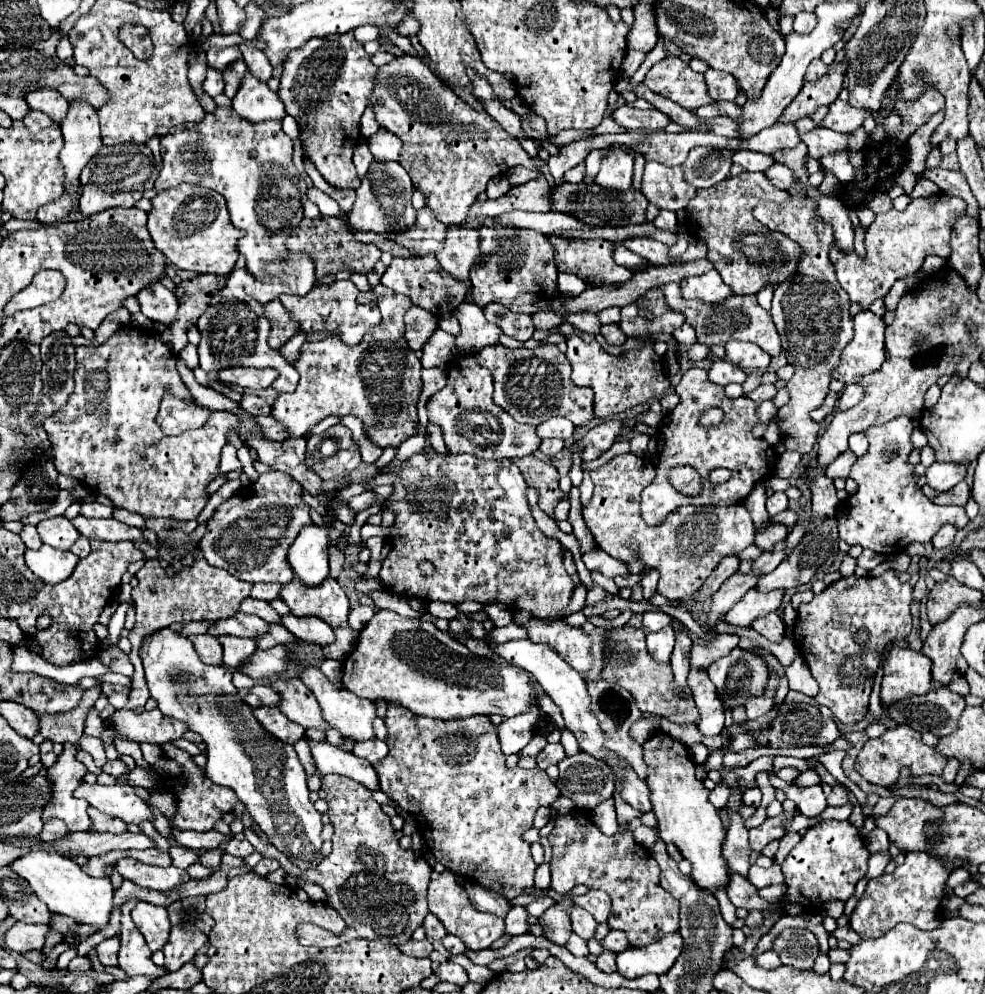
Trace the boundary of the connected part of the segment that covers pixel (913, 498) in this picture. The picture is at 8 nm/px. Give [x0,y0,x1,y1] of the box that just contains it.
[835,415,969,555]

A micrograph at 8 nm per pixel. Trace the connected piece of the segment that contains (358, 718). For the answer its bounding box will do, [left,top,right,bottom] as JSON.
[299,667,375,741]

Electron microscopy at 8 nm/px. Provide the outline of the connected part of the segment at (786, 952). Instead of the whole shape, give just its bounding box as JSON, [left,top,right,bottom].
[771,929,819,969]

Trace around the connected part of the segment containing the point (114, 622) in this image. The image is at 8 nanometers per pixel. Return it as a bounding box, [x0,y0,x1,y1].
[107,600,133,643]

